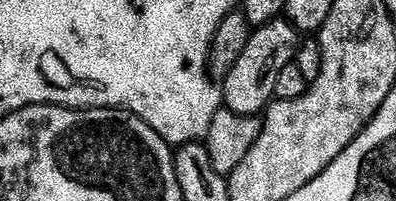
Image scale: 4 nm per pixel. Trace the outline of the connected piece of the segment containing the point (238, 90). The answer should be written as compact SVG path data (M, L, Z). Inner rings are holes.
M277 19L268 25L259 26L249 36L246 47L242 55L238 55L234 67L230 67L230 71L222 79L223 108L243 117L263 114L273 100L274 79L278 79L278 71L282 71L284 65L293 64L297 53L298 34L287 21Z

